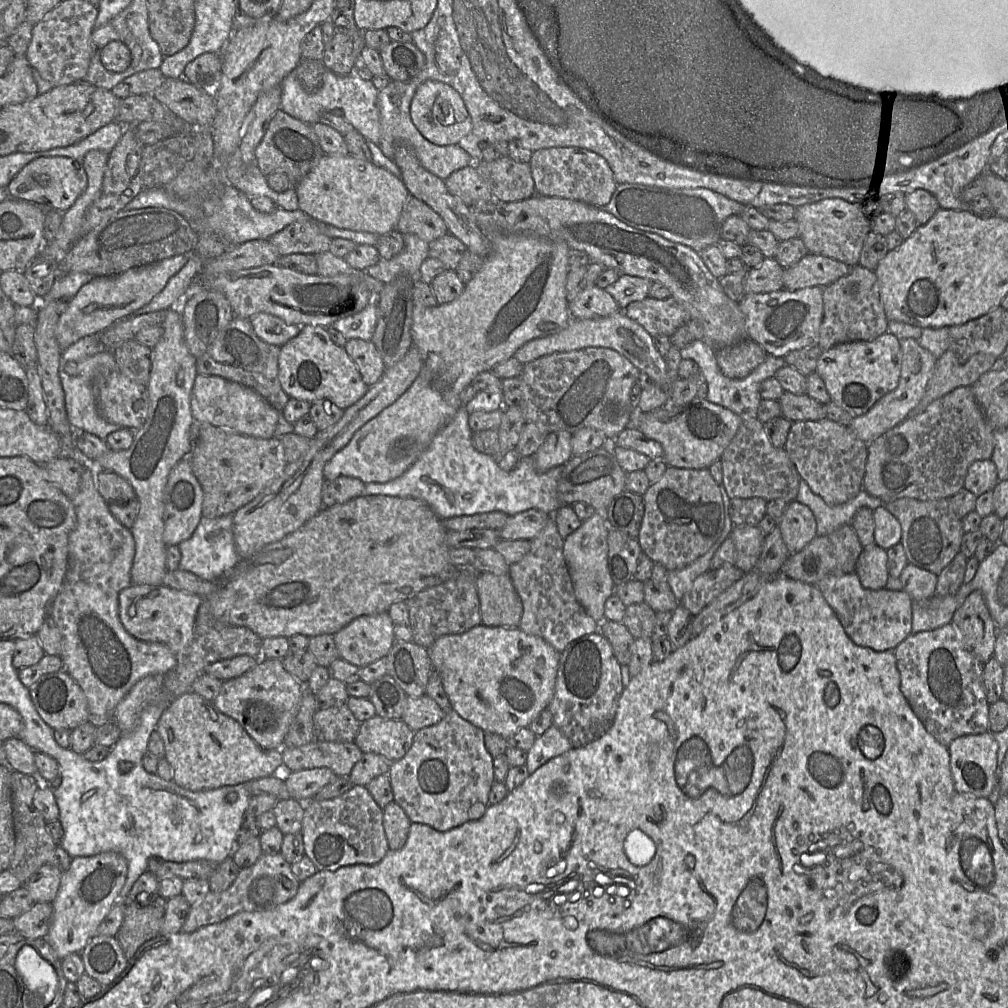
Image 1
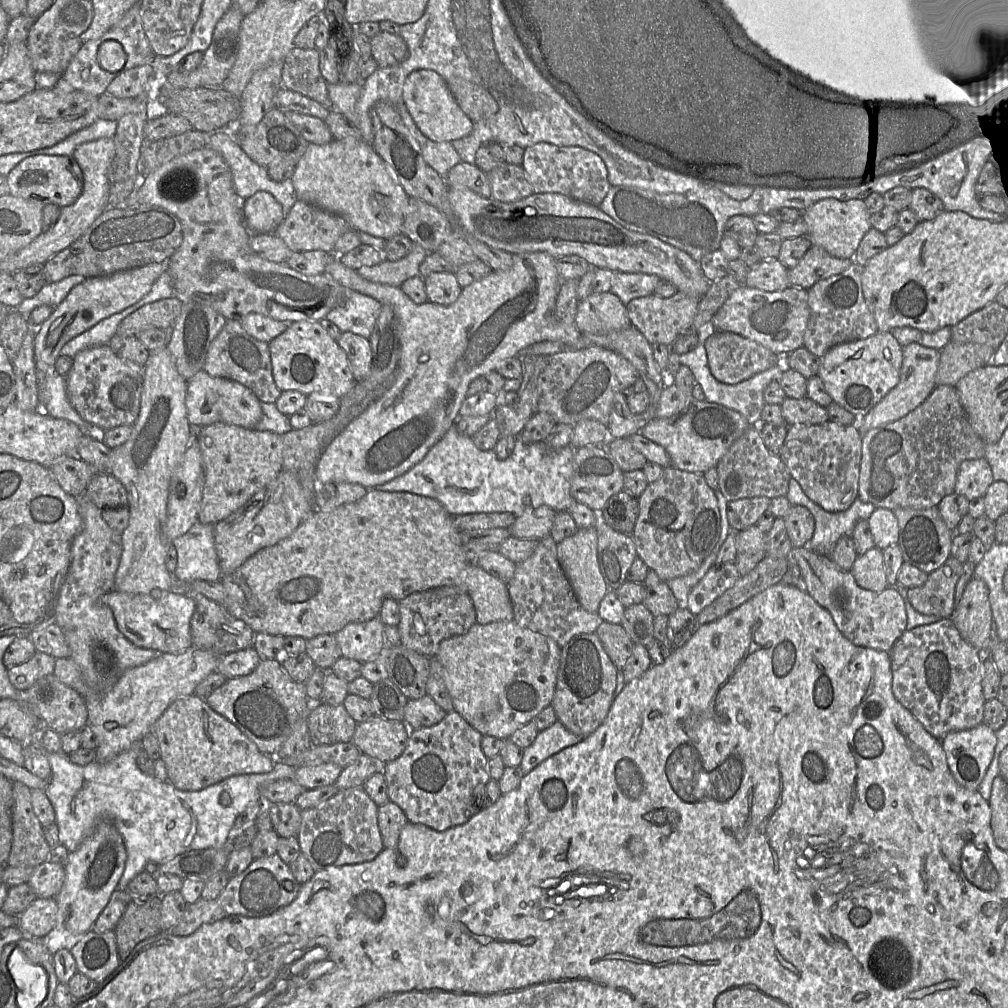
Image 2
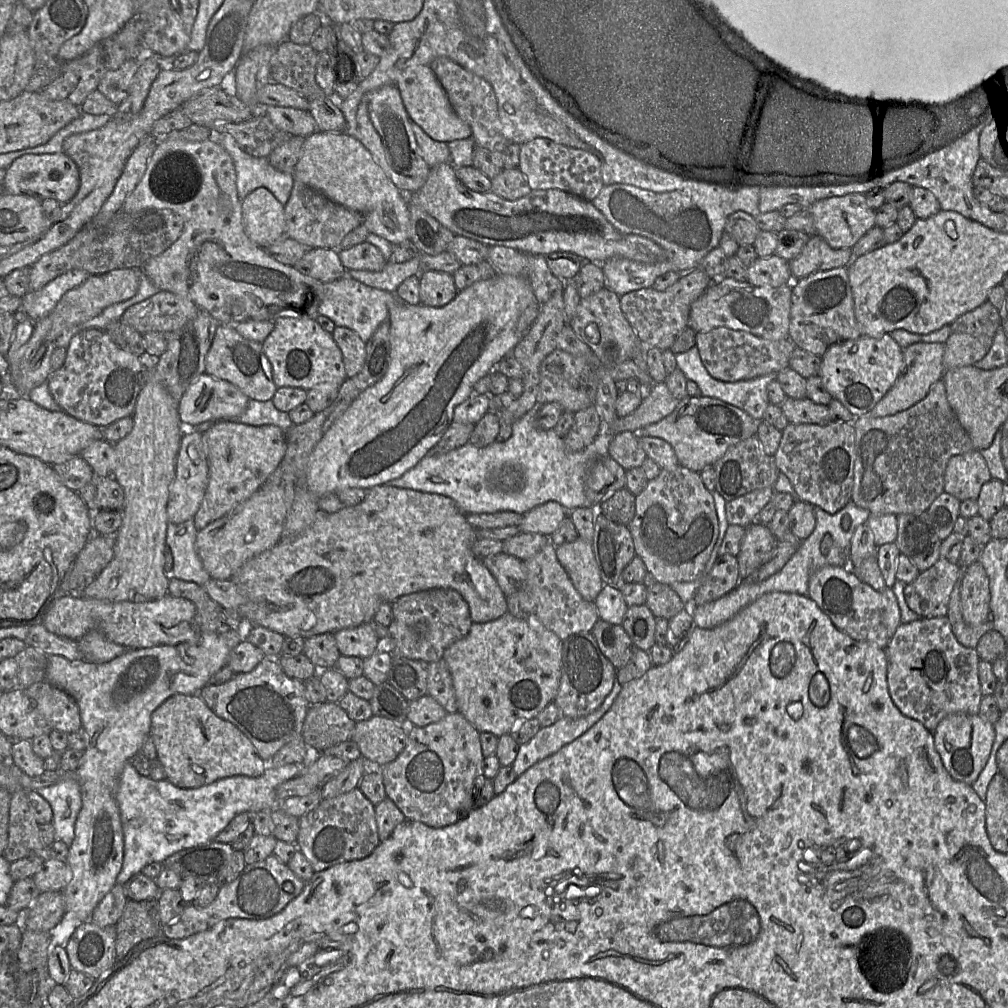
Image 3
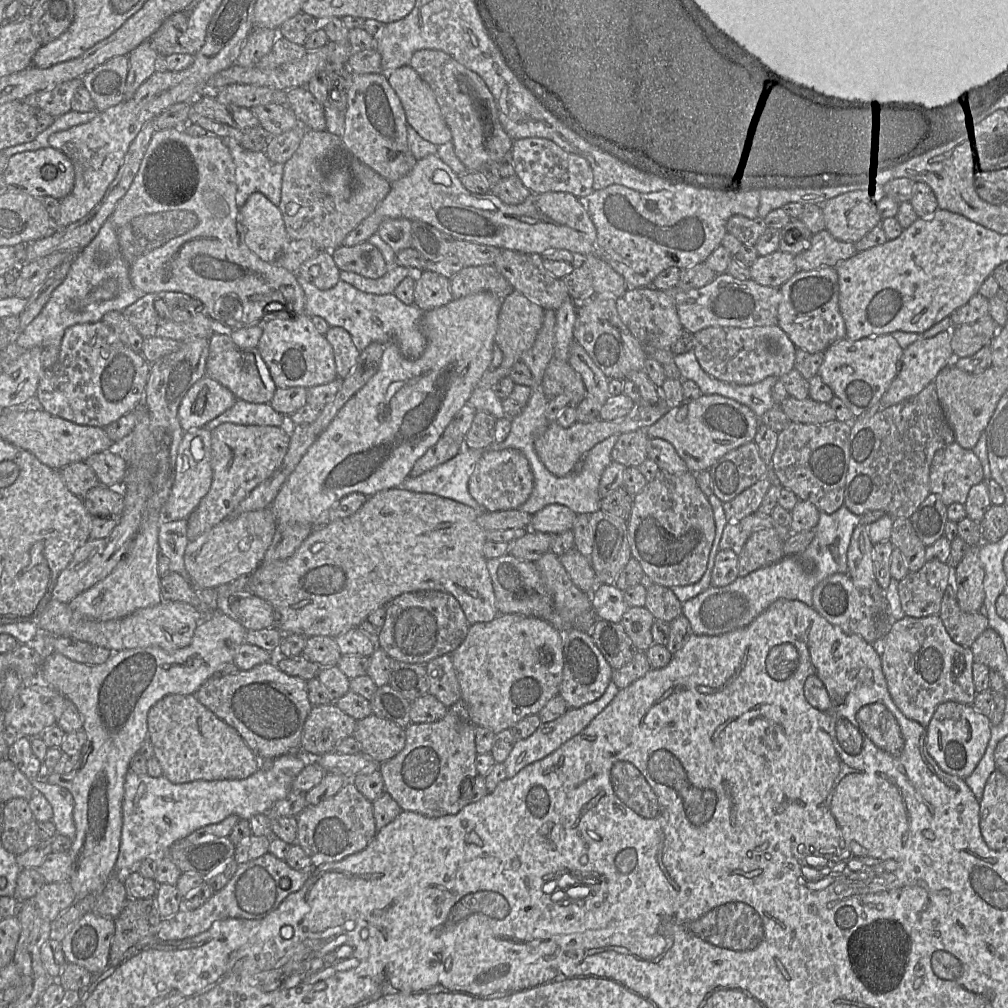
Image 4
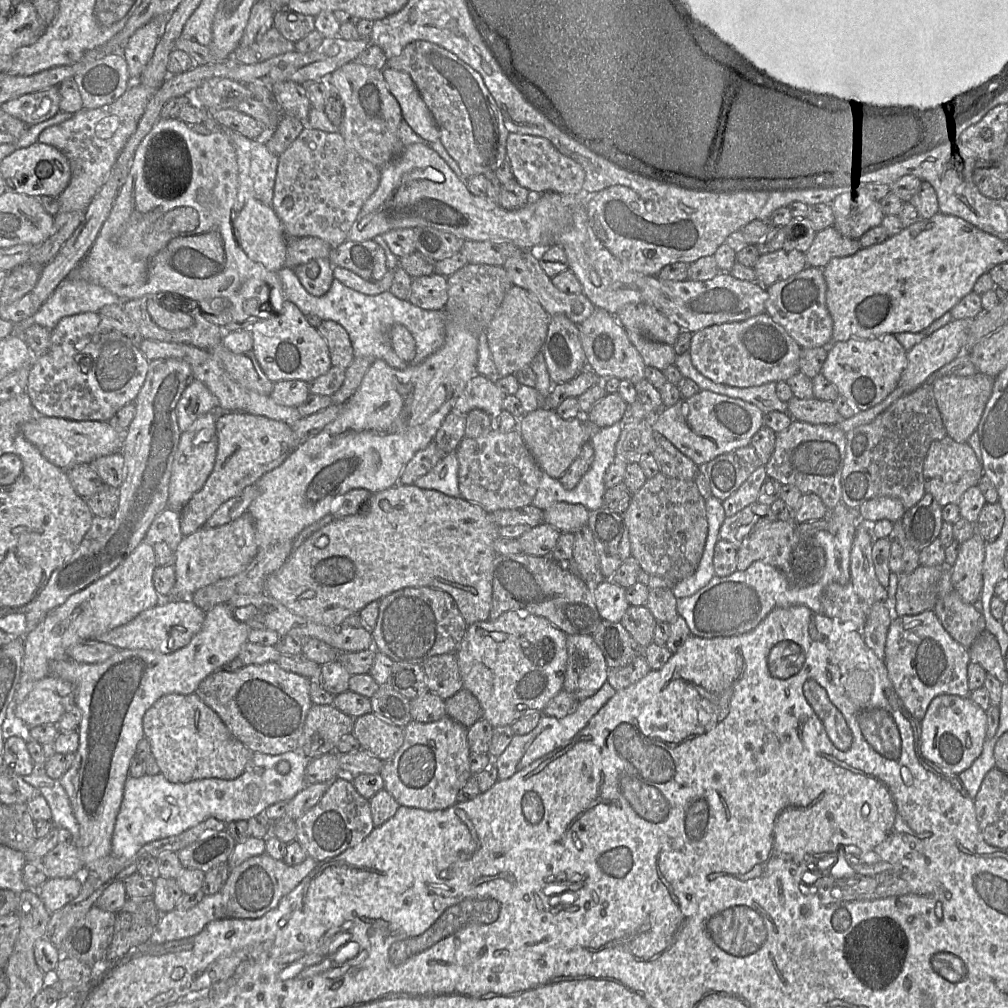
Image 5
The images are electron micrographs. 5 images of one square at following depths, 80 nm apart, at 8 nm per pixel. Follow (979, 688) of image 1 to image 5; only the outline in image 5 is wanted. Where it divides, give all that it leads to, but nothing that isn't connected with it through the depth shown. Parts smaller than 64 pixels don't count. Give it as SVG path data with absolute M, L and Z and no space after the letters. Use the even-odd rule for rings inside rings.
M934 610L894 616L887 634L884 663L901 703L918 721L924 718L936 696L951 694L967 697L971 692L967 675L969 649L950 636Z

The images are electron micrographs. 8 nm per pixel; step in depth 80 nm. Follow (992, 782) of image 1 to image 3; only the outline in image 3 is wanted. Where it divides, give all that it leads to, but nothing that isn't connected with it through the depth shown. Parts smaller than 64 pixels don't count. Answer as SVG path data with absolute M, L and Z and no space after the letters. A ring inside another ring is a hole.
M956 713L943 718L933 732L935 748L955 780L972 785L989 758L995 739L994 724L979 714Z

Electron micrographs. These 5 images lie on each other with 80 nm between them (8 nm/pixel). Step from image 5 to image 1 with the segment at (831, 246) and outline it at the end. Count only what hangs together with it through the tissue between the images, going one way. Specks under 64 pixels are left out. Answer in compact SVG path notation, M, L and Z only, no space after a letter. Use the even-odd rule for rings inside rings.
M808 253L793 266L784 268L784 289L794 291L807 287L825 287L850 272L850 267L830 257Z

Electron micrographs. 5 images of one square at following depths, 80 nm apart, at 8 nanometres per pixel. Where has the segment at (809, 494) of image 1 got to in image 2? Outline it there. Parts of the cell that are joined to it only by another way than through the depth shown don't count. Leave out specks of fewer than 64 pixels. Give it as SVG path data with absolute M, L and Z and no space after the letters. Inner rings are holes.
M791 478L786 494L789 502L806 507L815 519L814 534L807 542L806 548L822 555L829 555L838 540L844 536L852 536L859 520L868 520L876 506L856 499L853 504L841 512L827 512L810 500L802 491L799 483Z

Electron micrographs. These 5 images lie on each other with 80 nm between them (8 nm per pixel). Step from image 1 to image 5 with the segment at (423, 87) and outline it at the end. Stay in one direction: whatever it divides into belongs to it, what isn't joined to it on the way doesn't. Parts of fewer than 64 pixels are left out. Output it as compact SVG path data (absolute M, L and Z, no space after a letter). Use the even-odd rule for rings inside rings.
M385 67L383 76L391 94L398 101L403 119L427 143L440 141L440 132L411 76Z

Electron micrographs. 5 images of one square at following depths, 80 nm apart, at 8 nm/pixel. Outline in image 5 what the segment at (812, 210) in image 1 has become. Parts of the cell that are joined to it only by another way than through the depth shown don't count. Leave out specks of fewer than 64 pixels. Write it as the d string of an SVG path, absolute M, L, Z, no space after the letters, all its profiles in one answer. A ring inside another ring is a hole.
M855 187L836 196L829 204L833 210L833 226L843 236L860 239L868 230L882 224L886 216L881 202L875 197L872 187Z

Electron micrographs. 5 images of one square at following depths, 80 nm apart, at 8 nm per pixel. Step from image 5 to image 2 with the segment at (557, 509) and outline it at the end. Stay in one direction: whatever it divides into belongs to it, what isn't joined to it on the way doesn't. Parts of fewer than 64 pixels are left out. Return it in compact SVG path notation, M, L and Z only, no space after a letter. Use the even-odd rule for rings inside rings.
M546 505L526 509L507 529L510 536L515 538L540 540L550 535L556 513L557 511Z

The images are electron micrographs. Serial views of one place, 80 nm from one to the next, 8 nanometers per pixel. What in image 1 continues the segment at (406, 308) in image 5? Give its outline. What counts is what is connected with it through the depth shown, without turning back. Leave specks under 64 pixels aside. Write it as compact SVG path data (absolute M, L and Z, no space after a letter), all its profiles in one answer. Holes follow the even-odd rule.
M372 301L360 312L341 318L332 326L343 333L347 339L359 338L368 341L375 333L377 320L377 301Z

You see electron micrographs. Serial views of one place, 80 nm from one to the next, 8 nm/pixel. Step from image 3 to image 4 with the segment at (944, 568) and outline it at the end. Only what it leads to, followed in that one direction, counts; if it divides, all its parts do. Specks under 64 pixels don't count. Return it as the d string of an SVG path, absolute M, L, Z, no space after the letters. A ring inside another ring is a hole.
M931 560L900 580L898 590L904 613L915 618L939 615L950 569L947 563Z

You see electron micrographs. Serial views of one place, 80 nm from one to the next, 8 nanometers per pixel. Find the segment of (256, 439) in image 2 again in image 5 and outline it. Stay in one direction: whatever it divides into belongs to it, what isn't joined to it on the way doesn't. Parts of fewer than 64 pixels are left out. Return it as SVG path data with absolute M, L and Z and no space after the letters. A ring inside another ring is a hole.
M227 412L217 418L216 430L218 444L213 470L203 487L179 512L184 537L201 529L224 502L240 495L265 473L280 466L297 447L297 437L290 425L261 415Z

